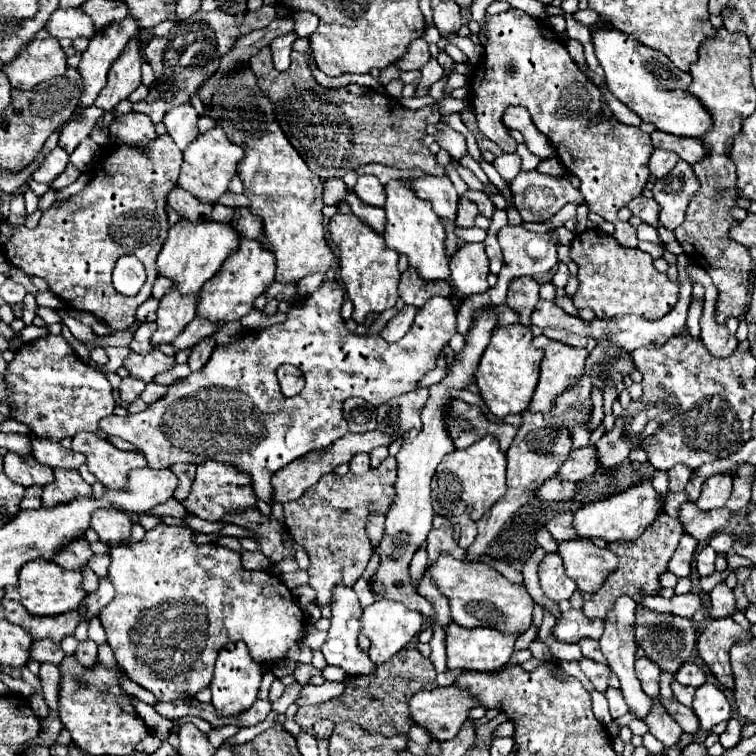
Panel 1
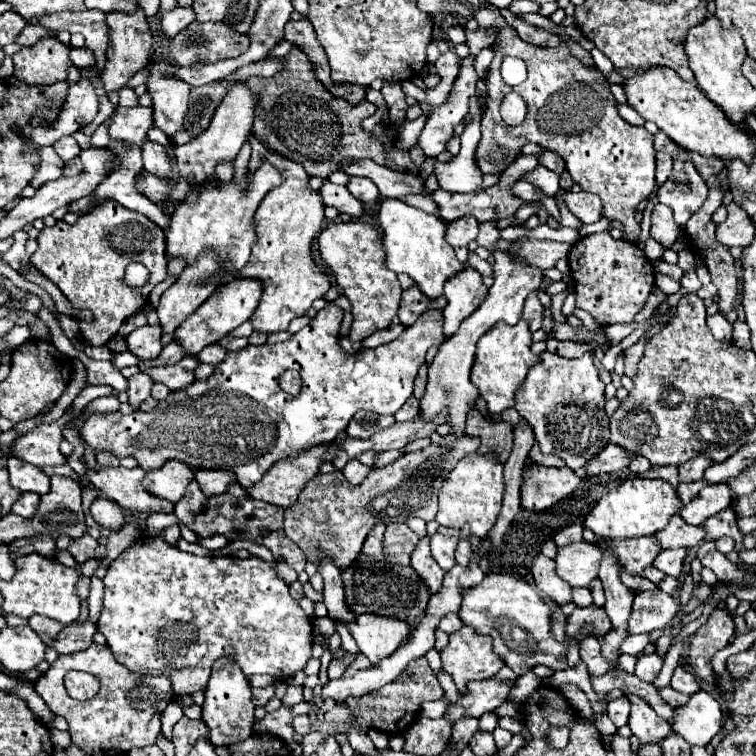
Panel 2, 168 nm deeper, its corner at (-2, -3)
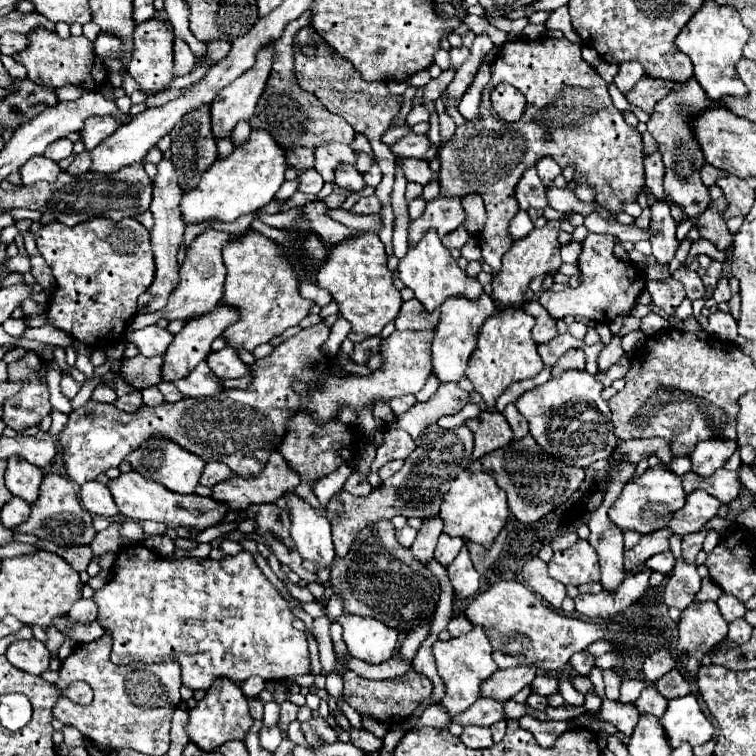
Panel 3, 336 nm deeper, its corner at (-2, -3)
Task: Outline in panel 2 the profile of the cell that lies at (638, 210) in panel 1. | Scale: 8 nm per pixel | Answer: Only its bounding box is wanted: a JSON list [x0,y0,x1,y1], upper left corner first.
[650,204,678,248]

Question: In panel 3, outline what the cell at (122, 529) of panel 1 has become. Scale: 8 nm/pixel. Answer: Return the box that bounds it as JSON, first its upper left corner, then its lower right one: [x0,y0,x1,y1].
[80,482,118,518]

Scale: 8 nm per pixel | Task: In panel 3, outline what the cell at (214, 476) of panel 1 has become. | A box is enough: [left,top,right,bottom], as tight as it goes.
[200,464,234,488]

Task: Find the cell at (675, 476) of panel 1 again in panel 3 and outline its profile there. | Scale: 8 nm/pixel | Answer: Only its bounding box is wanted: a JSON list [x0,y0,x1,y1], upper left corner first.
[690,440,738,476]

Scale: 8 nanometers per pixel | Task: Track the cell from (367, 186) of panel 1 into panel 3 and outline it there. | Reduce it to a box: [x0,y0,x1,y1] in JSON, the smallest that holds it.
[334,166,366,196]

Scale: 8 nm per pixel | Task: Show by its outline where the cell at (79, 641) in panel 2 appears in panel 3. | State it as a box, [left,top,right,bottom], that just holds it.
[68,598,98,624]

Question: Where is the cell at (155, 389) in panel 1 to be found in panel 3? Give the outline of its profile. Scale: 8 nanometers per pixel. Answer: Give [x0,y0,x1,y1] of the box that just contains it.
[158,382,182,402]

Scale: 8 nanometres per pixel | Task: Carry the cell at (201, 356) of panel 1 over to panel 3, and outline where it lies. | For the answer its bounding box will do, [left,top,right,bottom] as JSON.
[206,346,248,378]

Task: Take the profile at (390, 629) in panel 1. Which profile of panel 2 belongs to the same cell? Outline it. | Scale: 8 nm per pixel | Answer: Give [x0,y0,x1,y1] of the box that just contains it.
[346,614,410,662]

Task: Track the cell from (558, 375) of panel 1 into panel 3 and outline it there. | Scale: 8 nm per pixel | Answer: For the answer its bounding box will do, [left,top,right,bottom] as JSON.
[514,370,618,468]

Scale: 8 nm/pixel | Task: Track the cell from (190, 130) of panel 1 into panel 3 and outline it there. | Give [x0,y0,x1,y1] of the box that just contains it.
[128,18,176,96]

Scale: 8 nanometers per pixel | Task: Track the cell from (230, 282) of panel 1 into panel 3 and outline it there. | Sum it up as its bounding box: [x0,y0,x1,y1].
[162,304,238,382]

